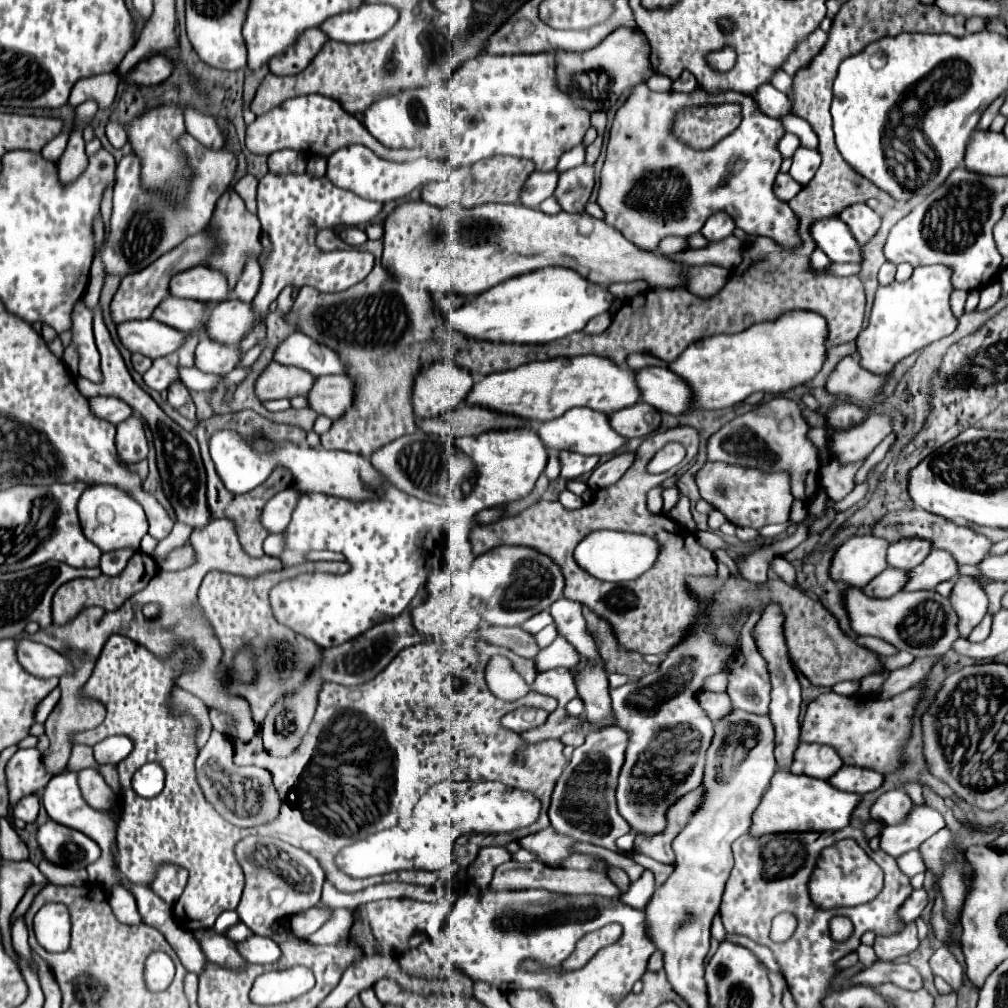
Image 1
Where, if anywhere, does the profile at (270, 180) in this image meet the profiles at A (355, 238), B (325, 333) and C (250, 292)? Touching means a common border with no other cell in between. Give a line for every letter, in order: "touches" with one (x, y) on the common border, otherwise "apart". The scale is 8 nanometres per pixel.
A: touches (348, 226)
B: touches (353, 285)
C: touches (260, 284)

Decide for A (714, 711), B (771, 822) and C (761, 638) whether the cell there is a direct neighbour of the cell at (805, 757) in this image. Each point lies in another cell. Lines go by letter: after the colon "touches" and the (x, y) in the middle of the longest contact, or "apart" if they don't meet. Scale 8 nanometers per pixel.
A: apart
B: touches (807, 774)
C: touches (792, 754)

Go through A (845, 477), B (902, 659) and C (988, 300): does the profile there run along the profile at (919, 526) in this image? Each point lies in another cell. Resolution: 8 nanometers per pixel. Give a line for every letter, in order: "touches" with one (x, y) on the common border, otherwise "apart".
A: apart
B: apart
C: apart

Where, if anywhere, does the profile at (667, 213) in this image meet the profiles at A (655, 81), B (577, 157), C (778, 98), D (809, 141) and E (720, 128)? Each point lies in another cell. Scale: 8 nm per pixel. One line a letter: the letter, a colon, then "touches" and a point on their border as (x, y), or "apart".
A: touches (654, 90)
B: apart
C: touches (762, 110)
D: touches (783, 124)
E: touches (700, 106)

